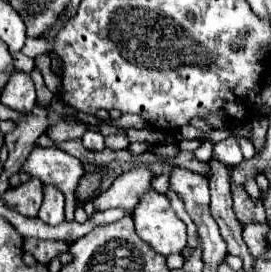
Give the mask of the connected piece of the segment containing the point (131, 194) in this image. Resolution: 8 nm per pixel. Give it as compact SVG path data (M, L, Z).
M132 168L126 174L120 174L112 186L106 192L100 192L92 202L94 202L94 210L108 210L108 208L126 208L128 212L140 202L142 194L154 190L152 188L152 178L156 178L156 174L146 168Z

